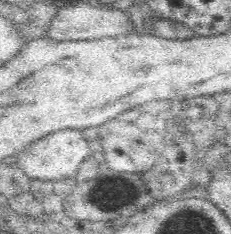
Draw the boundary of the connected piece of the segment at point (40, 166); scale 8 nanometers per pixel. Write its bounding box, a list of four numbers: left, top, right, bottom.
[18,130,92,178]

